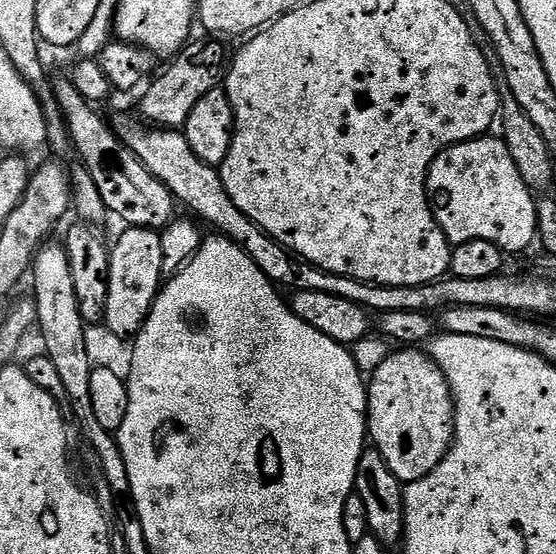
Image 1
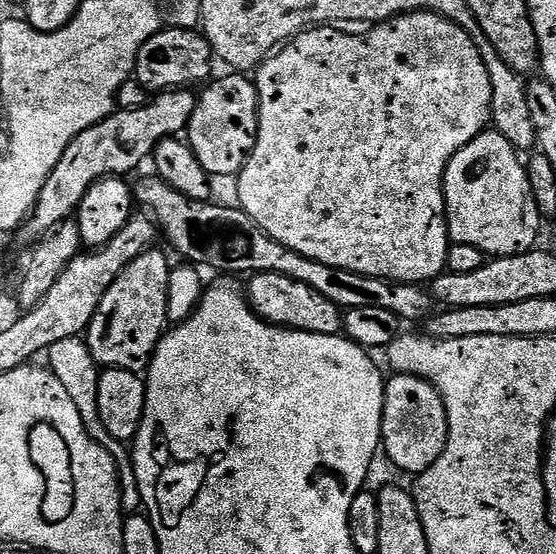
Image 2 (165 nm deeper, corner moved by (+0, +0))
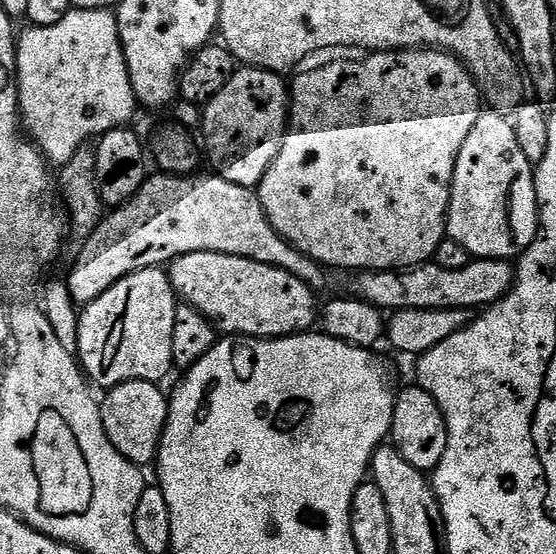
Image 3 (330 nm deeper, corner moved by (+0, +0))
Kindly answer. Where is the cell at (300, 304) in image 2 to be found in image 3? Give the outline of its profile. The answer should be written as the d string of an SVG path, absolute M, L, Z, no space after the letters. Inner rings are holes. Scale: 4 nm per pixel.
M195 252L173 260L170 275L177 297L194 306L224 336L279 338L299 336L317 327L317 293L302 278L278 266L241 256Z

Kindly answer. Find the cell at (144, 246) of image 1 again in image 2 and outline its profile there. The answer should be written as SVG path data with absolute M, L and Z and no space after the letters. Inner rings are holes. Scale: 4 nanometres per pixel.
M153 246L143 252L130 266L118 274L118 278L106 290L92 323L88 326L86 343L101 369L121 368L143 373L152 363L156 347L169 327L166 314L168 279L172 273L169 253L159 252Z

